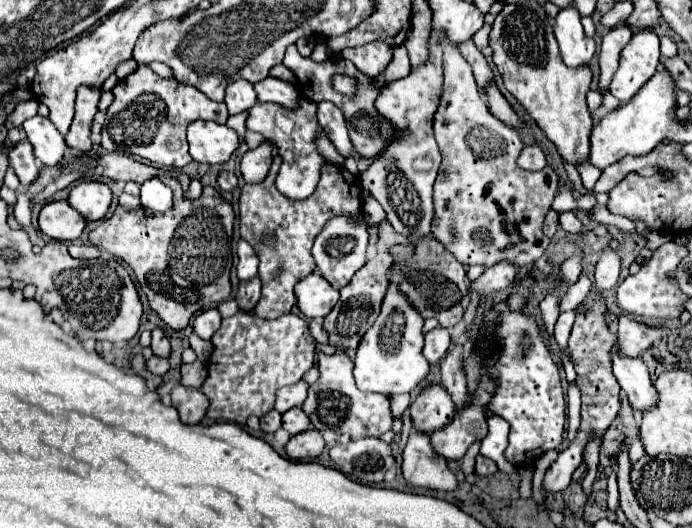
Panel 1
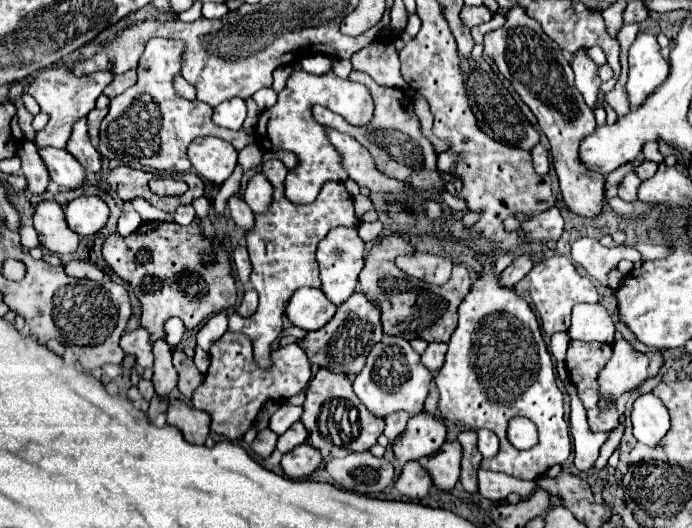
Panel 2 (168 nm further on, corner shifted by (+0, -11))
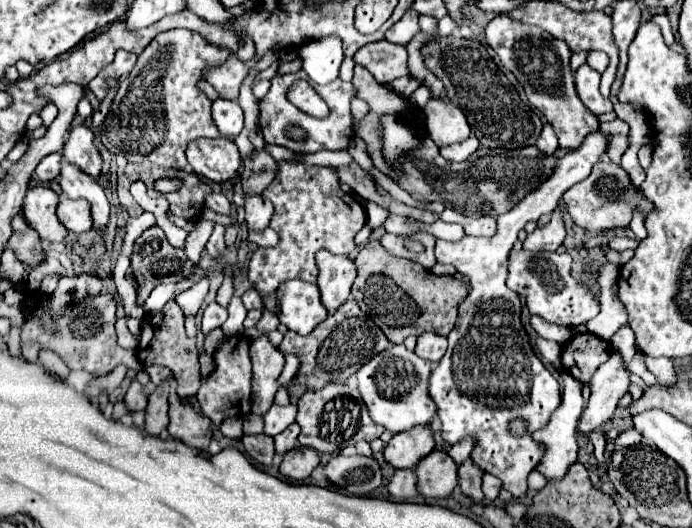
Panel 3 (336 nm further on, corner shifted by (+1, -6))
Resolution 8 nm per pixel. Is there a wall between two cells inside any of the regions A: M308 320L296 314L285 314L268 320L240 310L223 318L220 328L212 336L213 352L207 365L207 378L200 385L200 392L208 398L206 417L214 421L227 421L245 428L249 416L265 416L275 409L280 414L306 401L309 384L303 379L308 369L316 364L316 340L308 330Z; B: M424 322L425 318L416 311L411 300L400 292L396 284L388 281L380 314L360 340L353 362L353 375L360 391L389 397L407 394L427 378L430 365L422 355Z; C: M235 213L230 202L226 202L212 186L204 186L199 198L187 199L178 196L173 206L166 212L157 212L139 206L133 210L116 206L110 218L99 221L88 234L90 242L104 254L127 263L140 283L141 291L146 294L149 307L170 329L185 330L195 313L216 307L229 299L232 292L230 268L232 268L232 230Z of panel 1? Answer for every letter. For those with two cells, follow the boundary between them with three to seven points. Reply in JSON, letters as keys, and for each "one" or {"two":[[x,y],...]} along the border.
{"A":{"two":[[302,379],[284,385],[275,394],[274,408]]},"B":"one","C":"one"}

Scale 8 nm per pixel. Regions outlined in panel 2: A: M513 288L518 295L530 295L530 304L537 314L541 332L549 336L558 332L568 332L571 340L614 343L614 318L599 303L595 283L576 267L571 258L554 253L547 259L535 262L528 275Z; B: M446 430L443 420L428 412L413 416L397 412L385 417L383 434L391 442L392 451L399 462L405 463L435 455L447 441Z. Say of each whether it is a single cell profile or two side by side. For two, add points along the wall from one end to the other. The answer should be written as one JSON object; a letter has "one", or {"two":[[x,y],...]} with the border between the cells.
{"A":{"two":[[598,302],[578,303],[571,310],[567,331]]},"B":{"two":[[409,416],[403,431],[391,442]]}}

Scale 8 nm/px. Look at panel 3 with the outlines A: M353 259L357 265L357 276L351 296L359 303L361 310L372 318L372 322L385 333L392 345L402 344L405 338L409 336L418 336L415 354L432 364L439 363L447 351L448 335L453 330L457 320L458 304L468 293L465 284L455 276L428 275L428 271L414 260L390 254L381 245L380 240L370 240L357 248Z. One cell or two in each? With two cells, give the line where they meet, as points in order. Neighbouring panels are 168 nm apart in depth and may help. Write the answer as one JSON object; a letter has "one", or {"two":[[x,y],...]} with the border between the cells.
{"A":{"two":[[418,337],[426,331],[447,337]]}}

